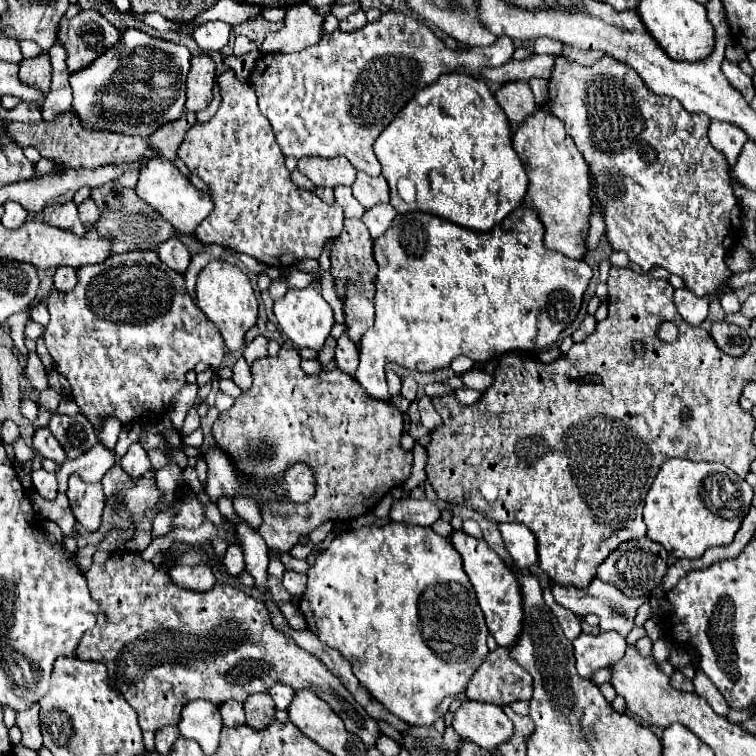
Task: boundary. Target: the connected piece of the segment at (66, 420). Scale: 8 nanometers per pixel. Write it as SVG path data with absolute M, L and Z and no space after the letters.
M54 414L48 428L54 434L54 438L60 442L60 446L64 448L64 452L70 460L78 458L80 454L84 454L98 442L90 420L80 414L78 416Z

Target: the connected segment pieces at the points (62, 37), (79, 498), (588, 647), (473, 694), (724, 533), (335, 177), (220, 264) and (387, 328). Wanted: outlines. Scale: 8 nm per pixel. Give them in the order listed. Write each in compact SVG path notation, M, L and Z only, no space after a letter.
M94 8L82 10L72 20L60 22L58 40L68 48L68 70L74 74L88 68L98 56L120 40L120 32Z
M70 474L66 494L68 494L68 500L70 500L70 508L74 512L74 518L88 532L96 532L100 528L102 510L104 510L104 504L106 504L102 484L100 482L88 484L88 482L80 480L80 476Z
M602 632L598 636L582 634L574 642L576 670L582 678L592 678L596 670L610 668L622 660L628 644L618 632Z
M498 646L478 666L466 686L466 698L506 706L516 700L530 700L532 676L508 656L508 648Z
M672 458L662 464L644 504L648 538L662 544L674 558L700 558L712 546L734 540L752 502L750 484L724 464Z
M304 158L298 160L298 170L310 178L316 186L336 188L336 186L350 186L356 180L354 166L344 158Z
M212 260L198 274L196 294L198 294L200 310L216 324L228 350L234 352L234 350L244 348L246 346L246 332L252 326L256 326L256 318L258 318L258 302L256 302L256 294L252 290L250 278L234 264L228 264L224 260Z
M526 206L516 208L504 222L494 226L490 232L472 232L470 228L462 228L458 224L444 220L444 218L424 214L424 212L398 214L394 218L390 230L384 236L374 240L374 260L378 264L376 296L374 296L376 318L374 318L374 326L360 338L360 366L354 374L354 378L362 384L362 388L372 398L378 398L378 400L388 400L388 386L386 386L386 376L384 376L386 362L396 362L404 368L418 370L418 372L432 372L432 370L450 366L450 362L456 356L468 356L474 362L488 362L488 360L492 360L496 356L504 356L508 352L530 352L530 354L534 354L542 348L552 346L558 340L560 332L576 320L580 304L582 304L582 296L584 296L588 282L592 278L592 268L584 260L572 260L560 252L552 252L552 250L544 248L544 224L540 222L538 212L532 208L526 208Z

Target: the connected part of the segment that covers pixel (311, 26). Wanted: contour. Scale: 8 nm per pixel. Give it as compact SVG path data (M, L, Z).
M306 4L292 6L286 10L284 28L266 36L262 44L262 52L298 52L300 48L316 44L320 40L322 16L314 10L306 10Z

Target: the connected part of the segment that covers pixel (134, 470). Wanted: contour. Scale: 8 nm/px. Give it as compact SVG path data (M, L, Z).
M136 442L136 444L132 444L132 446L128 448L128 452L120 458L120 466L122 466L122 470L124 470L128 476L136 478L136 476L142 476L144 472L148 472L150 460L148 460L148 456L146 456L146 450Z

